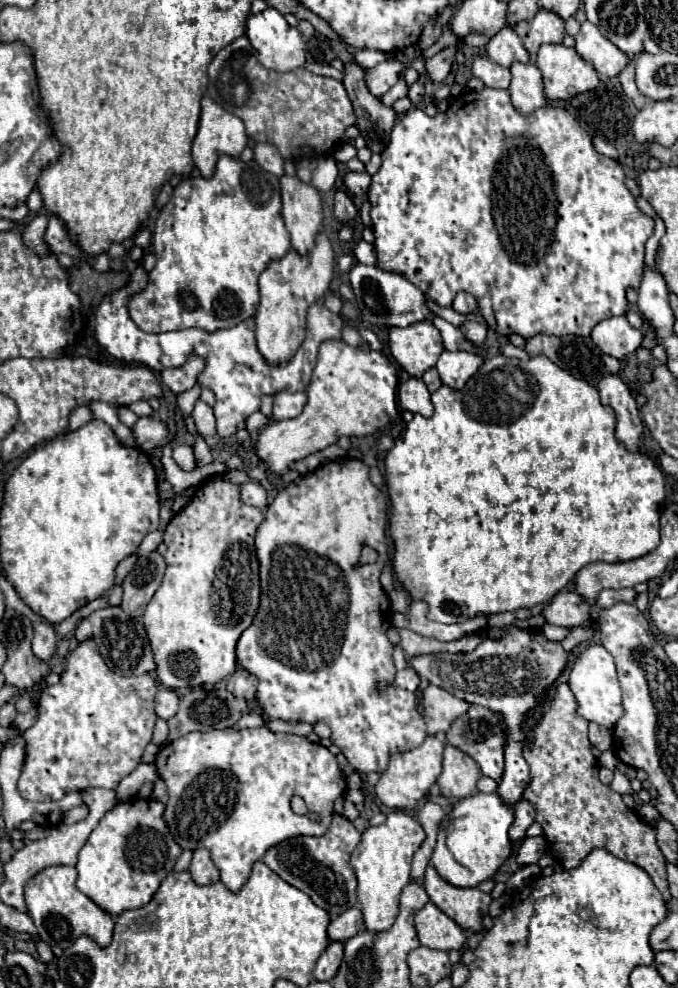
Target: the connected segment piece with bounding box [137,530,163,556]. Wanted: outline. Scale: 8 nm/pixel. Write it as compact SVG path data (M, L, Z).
M153 530L153 532L149 532L149 534L143 538L143 542L139 544L137 554L139 554L139 556L141 556L141 554L149 554L149 550L155 550L155 548L159 546L161 540L163 540L163 532L161 532L161 530Z

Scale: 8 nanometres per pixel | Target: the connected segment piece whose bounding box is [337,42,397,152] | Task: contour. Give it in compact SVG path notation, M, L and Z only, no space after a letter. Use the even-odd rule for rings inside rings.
M343 42L341 46L337 46L337 56L347 64L343 86L355 108L357 128L367 138L367 146L371 148L371 152L383 152L383 148L389 144L389 134L397 114L391 108L383 106L373 94L369 94L363 80L365 72L353 62L353 54L345 50Z

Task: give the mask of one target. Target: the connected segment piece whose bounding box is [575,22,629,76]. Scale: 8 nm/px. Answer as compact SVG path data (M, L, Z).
M583 22L579 34L575 36L575 50L577 54L593 64L597 74L605 76L617 76L627 64L629 58L617 50L591 22Z

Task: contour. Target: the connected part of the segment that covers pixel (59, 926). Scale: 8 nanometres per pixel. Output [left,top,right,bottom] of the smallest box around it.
[25,866,113,948]

